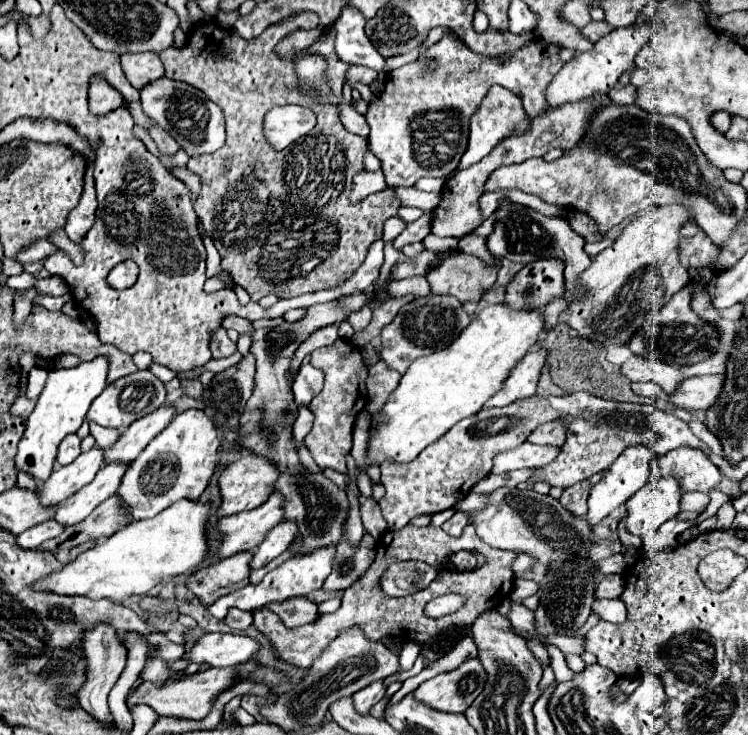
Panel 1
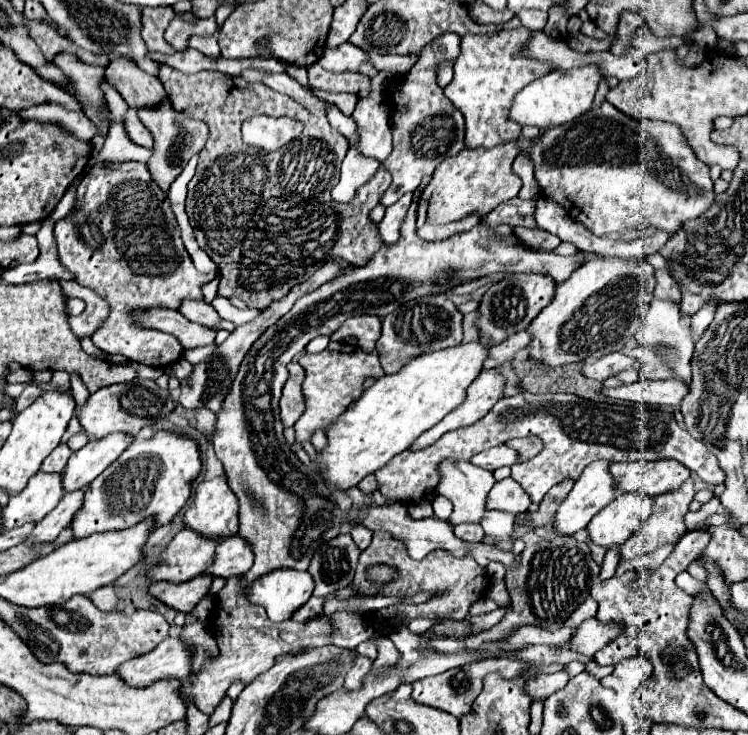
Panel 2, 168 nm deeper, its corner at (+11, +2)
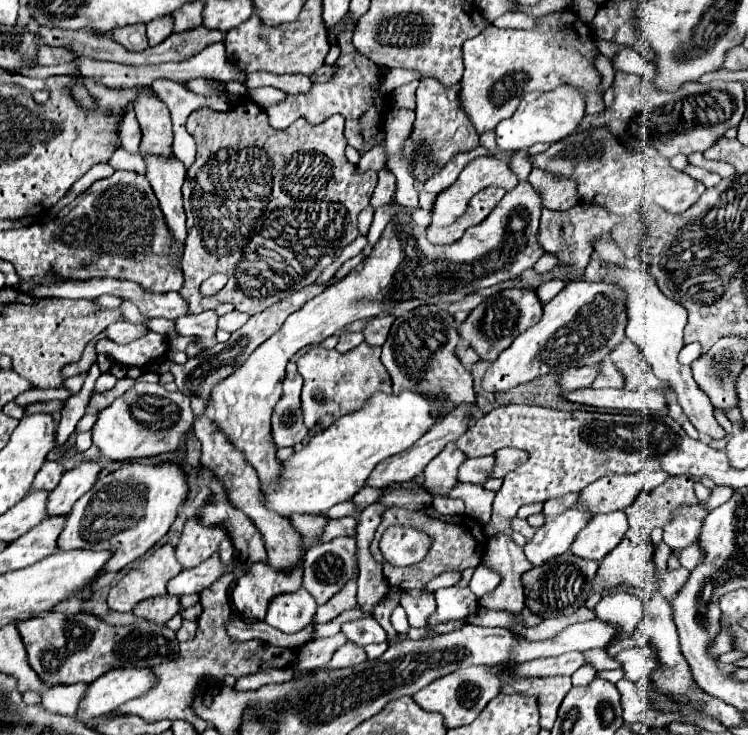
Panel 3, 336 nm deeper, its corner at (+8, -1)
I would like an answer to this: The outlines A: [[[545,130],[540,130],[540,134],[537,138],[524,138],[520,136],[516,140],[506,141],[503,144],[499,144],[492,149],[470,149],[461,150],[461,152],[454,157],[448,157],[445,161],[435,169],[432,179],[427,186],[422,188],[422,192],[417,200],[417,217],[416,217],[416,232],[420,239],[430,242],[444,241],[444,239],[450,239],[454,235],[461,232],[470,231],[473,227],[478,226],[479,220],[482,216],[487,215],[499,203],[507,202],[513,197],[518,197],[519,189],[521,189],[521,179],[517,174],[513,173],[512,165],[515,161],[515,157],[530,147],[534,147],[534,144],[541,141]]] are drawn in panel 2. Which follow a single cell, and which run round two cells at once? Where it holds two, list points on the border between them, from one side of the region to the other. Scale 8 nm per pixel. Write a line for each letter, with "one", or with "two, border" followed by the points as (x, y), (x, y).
A: two, border (482, 215), (476, 213), (469, 214), (446, 224), (435, 225), (428, 223), (416, 228)

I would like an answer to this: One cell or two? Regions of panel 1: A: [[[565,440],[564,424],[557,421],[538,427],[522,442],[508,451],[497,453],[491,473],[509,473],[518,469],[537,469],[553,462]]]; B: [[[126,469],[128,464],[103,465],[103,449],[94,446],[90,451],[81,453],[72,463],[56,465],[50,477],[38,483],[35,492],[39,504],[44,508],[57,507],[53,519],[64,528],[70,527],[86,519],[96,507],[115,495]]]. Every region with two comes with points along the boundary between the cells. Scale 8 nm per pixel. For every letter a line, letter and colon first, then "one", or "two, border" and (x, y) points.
A: two, border (527, 441), (536, 444), (548, 444), (551, 447), (559, 448)
B: two, border (103, 465), (89, 482), (56, 506)

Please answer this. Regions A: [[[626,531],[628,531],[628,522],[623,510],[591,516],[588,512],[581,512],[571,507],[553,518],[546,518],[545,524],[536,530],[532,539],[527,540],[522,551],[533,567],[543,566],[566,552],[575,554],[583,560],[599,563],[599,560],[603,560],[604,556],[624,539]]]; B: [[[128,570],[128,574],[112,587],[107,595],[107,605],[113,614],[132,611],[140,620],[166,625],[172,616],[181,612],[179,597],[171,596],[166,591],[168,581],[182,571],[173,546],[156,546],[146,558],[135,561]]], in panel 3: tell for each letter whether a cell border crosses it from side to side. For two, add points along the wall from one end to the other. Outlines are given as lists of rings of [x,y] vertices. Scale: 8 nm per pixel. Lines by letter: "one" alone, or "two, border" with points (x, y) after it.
A: two, border (592, 516), (575, 535), (575, 538), (569, 545), (569, 551)
B: two, border (166, 594), (142, 599), (132, 610)

